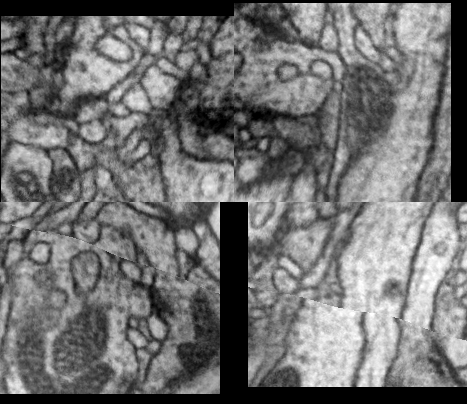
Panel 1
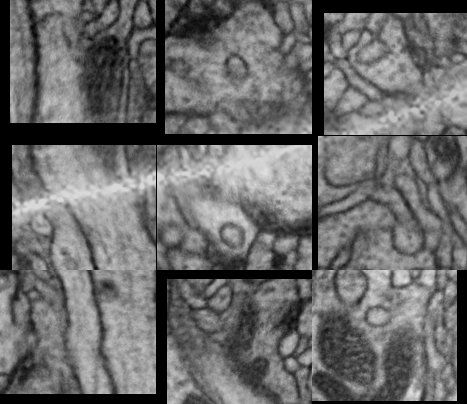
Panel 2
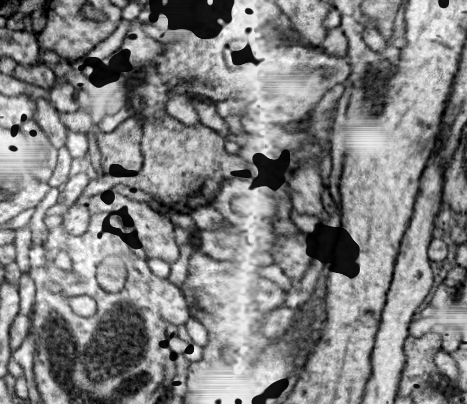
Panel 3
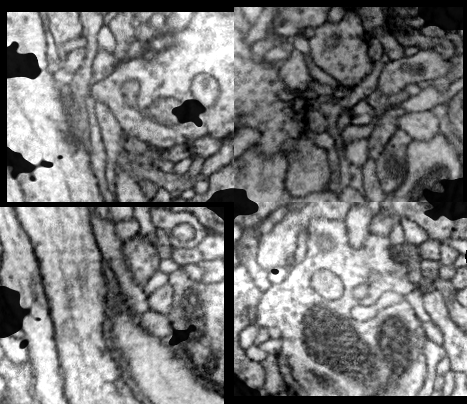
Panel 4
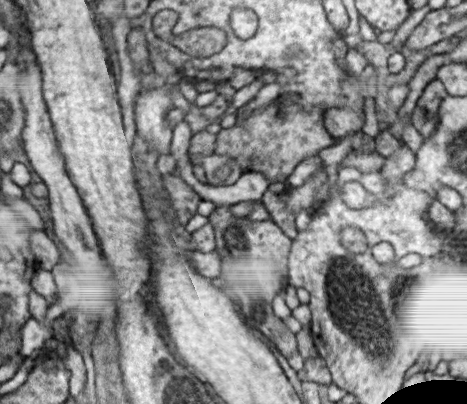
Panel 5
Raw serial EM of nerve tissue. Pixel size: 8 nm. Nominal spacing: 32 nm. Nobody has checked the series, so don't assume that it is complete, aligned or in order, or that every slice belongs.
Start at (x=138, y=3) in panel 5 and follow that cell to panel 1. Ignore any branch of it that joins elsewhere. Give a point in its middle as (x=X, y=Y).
(x=329, y=39)

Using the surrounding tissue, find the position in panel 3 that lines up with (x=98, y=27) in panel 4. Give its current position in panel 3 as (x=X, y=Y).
(x=340, y=9)

